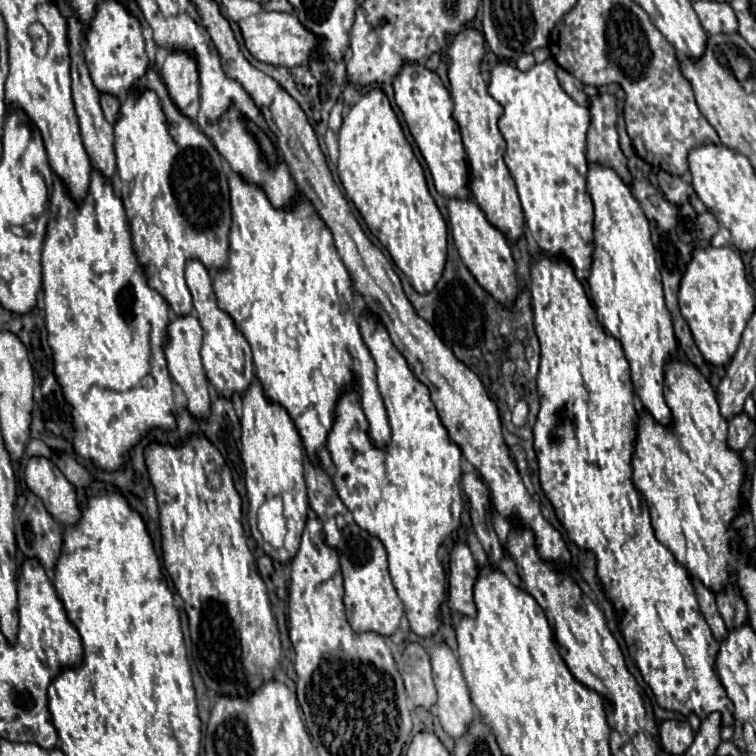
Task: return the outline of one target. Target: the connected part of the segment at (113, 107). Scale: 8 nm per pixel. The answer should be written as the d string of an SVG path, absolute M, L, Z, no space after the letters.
M100 94L100 104L102 104L104 118L110 124L116 124L116 118L120 118L120 100L110 94Z

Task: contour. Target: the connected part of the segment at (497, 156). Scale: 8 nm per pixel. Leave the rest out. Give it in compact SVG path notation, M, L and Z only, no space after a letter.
M468 26L462 30L452 46L448 48L448 78L450 78L450 94L454 100L454 118L460 126L462 140L464 140L464 150L468 154L470 162L470 192L472 198L478 202L482 212L486 214L488 222L498 228L510 244L516 244L524 236L524 214L520 206L520 198L516 192L514 178L510 176L502 156L506 142L496 126L502 106L488 94L486 82L480 76L480 60L484 56L484 38Z

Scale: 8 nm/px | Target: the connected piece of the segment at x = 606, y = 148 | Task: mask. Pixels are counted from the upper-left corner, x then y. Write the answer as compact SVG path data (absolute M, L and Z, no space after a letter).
M596 94L590 98L590 128L586 134L586 158L588 162L598 162L614 168L626 184L630 184L630 172L626 168L626 158L618 144L616 132L616 96Z

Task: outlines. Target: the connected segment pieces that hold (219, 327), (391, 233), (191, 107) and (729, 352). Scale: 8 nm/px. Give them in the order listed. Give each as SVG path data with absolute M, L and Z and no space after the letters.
M188 260L186 264L186 284L192 292L194 298L194 312L196 318L200 320L202 328L204 328L204 344L200 350L202 362L204 362L204 370L206 376L210 380L210 384L214 386L216 394L228 394L228 398L232 398L234 394L244 396L244 392L248 390L248 386L254 380L254 368L250 362L250 346L246 342L246 338L236 330L232 318L222 312L216 304L216 294L212 290L212 278L208 274L208 270L204 268L202 262L198 260Z
M380 88L370 90L344 116L340 128L340 182L368 224L390 252L418 294L434 290L446 266L446 222L430 196L420 162L404 138L398 118Z
M170 52L162 70L160 78L168 88L168 94L176 108L196 122L200 98L198 98L198 70L196 62L186 52Z
M732 246L694 248L692 260L680 280L678 306L704 360L716 366L726 366L736 354L746 322L754 314L754 290L746 280L740 254Z

